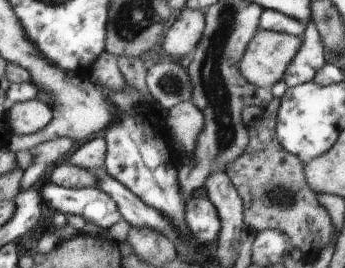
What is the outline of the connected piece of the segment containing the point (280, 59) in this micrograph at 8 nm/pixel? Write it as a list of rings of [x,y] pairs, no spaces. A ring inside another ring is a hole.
[[[259,29],[255,37],[249,42],[244,56],[238,65],[240,74],[252,86],[263,89],[272,88],[284,78],[287,66],[293,61],[301,46],[301,37]]]

